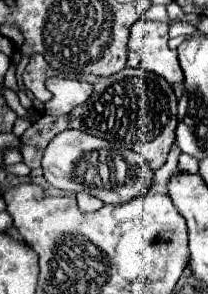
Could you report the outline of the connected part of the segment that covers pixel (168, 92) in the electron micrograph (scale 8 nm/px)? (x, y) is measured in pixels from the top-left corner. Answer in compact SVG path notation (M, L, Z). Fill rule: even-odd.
M126 67L110 77L88 75L88 81L94 85L94 93L86 103L78 105L70 115L40 117L22 135L20 151L24 155L24 163L30 169L38 169L44 149L52 137L64 129L80 129L84 133L92 133L94 137L102 137L120 149L132 149L140 153L152 169L160 169L166 163L166 155L174 143L178 101L174 89L164 79L132 67Z

